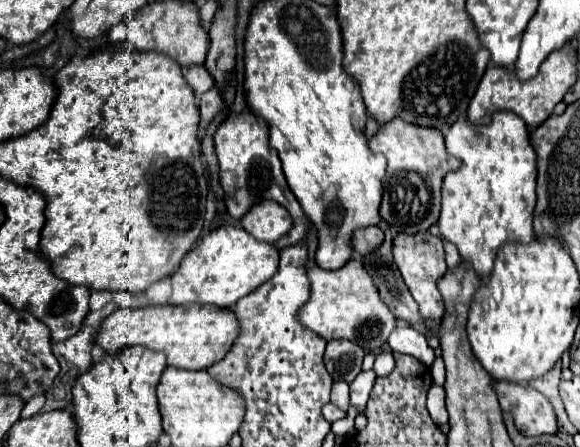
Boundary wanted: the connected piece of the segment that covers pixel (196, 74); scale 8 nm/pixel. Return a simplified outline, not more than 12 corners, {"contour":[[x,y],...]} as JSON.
{"contour":[[191,66],[185,72],[189,88],[199,98],[213,88],[205,66]]}

